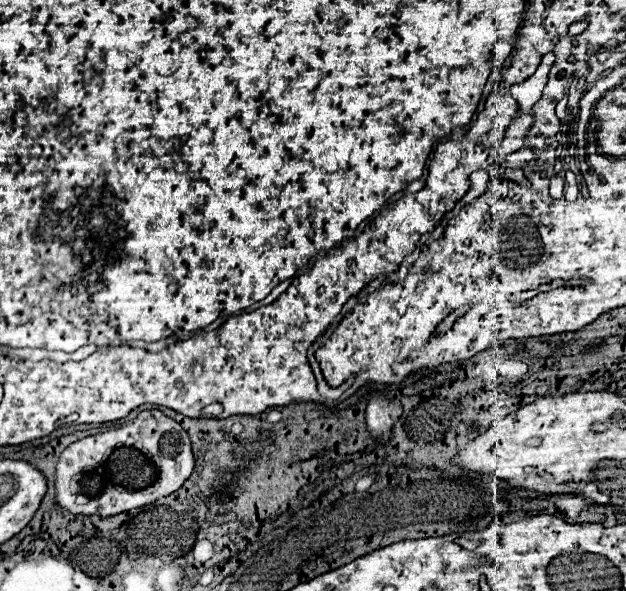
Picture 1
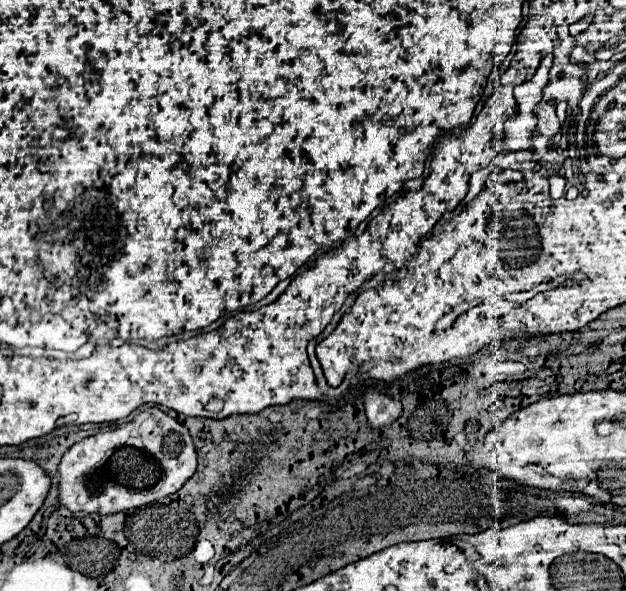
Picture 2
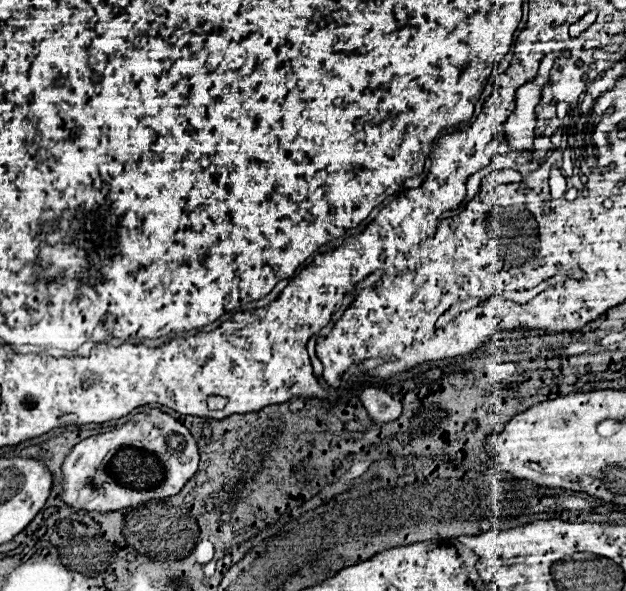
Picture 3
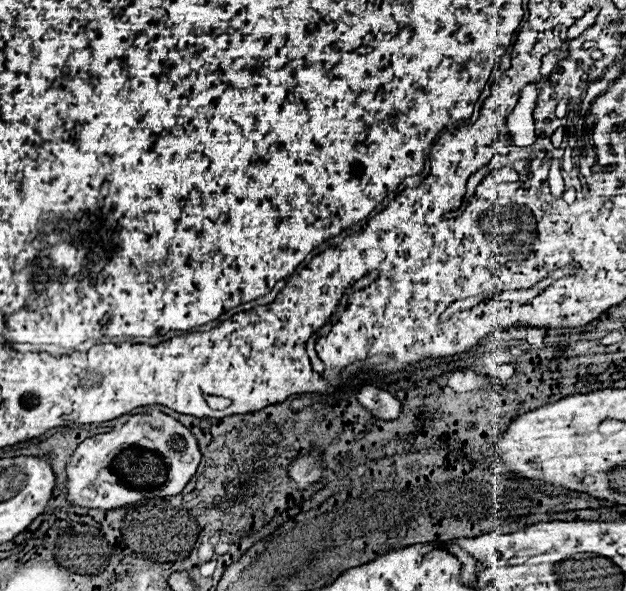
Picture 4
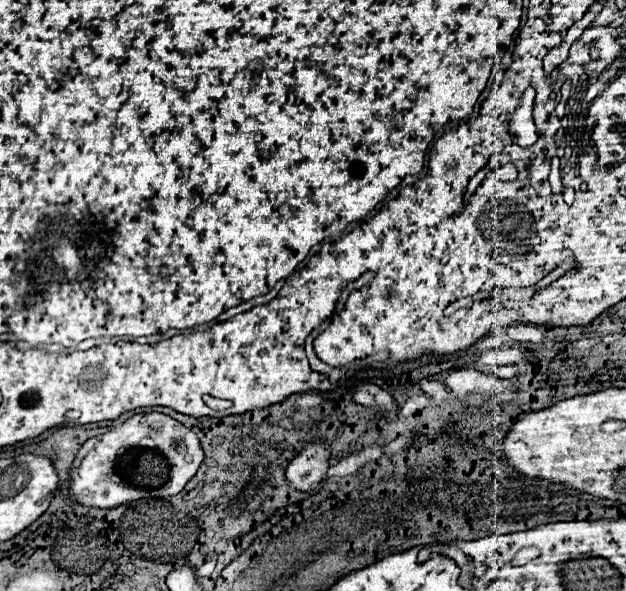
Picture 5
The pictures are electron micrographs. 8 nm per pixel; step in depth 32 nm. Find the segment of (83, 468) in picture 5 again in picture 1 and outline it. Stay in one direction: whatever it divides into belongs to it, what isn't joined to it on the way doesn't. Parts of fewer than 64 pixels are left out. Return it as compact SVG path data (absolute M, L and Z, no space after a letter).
M150 410L150 412L142 412L134 422L128 422L118 430L108 430L108 432L86 436L78 442L72 442L56 462L54 500L56 500L56 506L72 514L110 518L110 516L152 504L158 498L176 492L192 472L194 472L194 454L192 454L192 446L186 430L178 422L164 416L162 412Z

